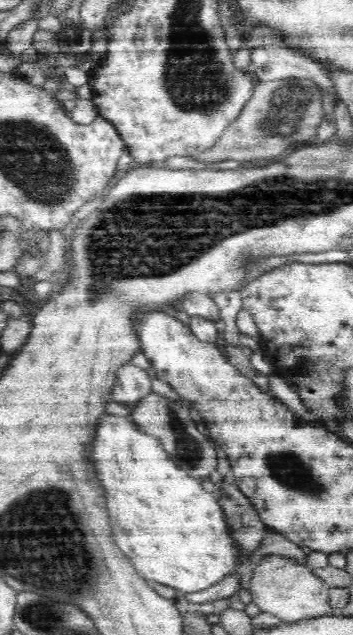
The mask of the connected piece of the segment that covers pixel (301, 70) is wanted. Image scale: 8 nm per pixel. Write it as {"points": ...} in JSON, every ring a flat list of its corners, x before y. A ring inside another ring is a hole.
{"points":[[269,45,269,48,263,46,246,46,250,52,250,70,259,81,263,80,279,80,279,78,289,78,289,76,305,78,316,82,319,87,325,91,332,90,331,79,325,73,325,69,317,61,311,57,311,51,305,47,289,47,283,48,281,45]]}

